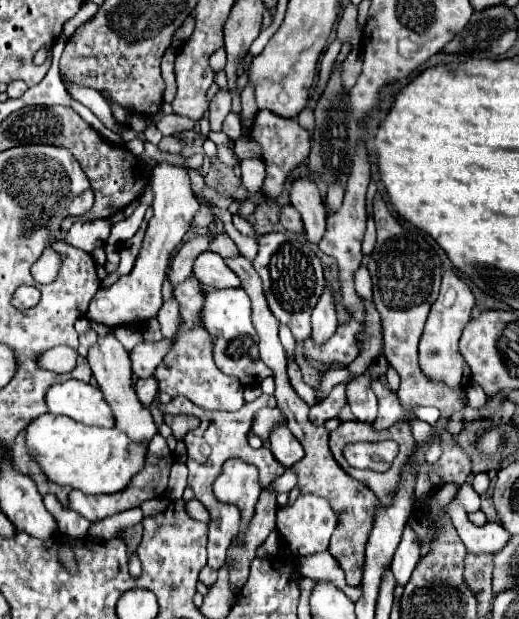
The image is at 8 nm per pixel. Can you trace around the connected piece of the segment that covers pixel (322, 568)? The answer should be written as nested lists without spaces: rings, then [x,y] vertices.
[[[326,550],[322,554],[310,554],[310,556],[304,556],[300,560],[300,568],[304,572],[306,578],[312,578],[316,582],[330,582],[334,584],[336,588],[342,588],[342,592],[350,598],[350,600],[358,600],[360,596],[360,588],[352,588],[346,584],[344,580],[344,572],[342,568],[338,566],[338,560]]]

